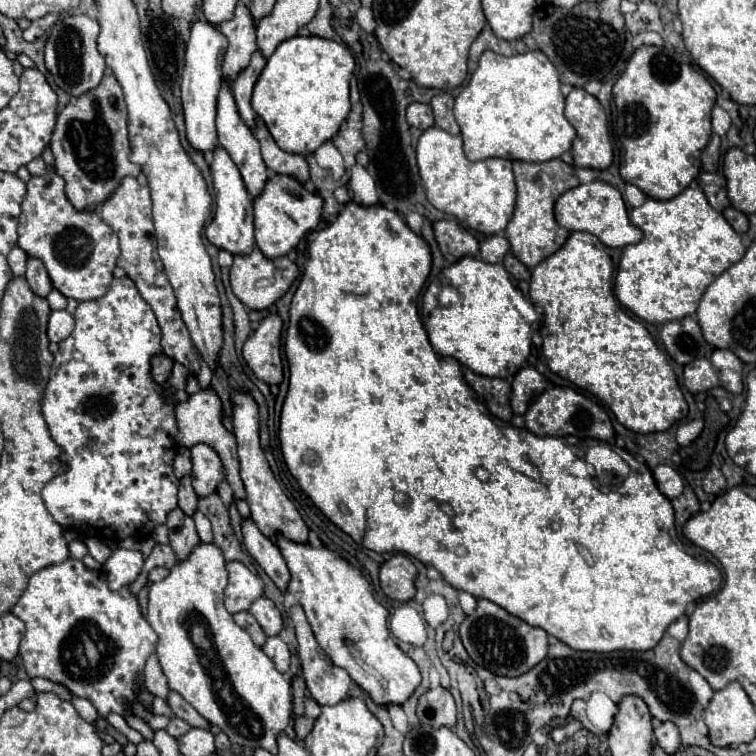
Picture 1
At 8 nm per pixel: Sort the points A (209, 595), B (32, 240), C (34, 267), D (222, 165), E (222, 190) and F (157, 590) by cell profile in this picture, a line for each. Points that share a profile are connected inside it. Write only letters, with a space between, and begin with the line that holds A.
A F
B
C
D E

